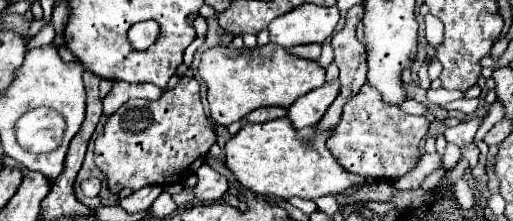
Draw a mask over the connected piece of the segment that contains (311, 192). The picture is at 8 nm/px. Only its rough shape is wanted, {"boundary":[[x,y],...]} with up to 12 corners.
{"boundary":[[245,124],[225,166],[259,196],[315,200],[363,180],[313,128]]}

